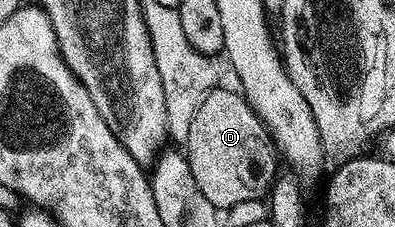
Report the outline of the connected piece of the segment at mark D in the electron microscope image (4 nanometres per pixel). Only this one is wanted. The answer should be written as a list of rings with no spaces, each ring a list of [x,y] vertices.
[[[222,85],[209,91],[197,107],[189,125],[184,154],[201,193],[220,211],[227,211],[241,201],[262,199],[270,191],[278,173],[276,151],[262,119],[239,90],[224,89]]]

